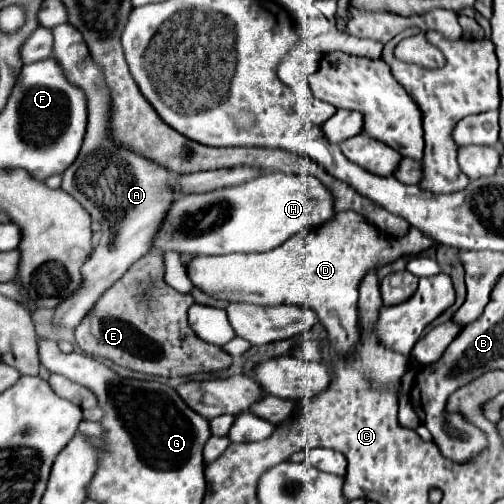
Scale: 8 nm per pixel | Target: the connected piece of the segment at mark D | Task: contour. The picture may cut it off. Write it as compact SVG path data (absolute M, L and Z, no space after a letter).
M336 212L328 222L316 228L308 228L304 232L294 234L288 238L282 246L268 250L268 252L252 252L252 254L224 254L224 256L196 256L188 264L188 276L196 288L200 288L204 294L216 298L216 300L226 300L226 302L248 302L256 306L280 306L280 304L292 304L292 306L302 306L310 308L316 312L320 324L328 330L330 338L336 340L338 352L346 354L358 338L356 330L356 320L358 320L358 284L360 278L372 270L380 268L388 262L394 262L402 254L412 254L426 250L434 242L424 236L420 230L410 228L410 232L404 238L392 240L384 238L372 224L368 224L360 214L356 212Z

